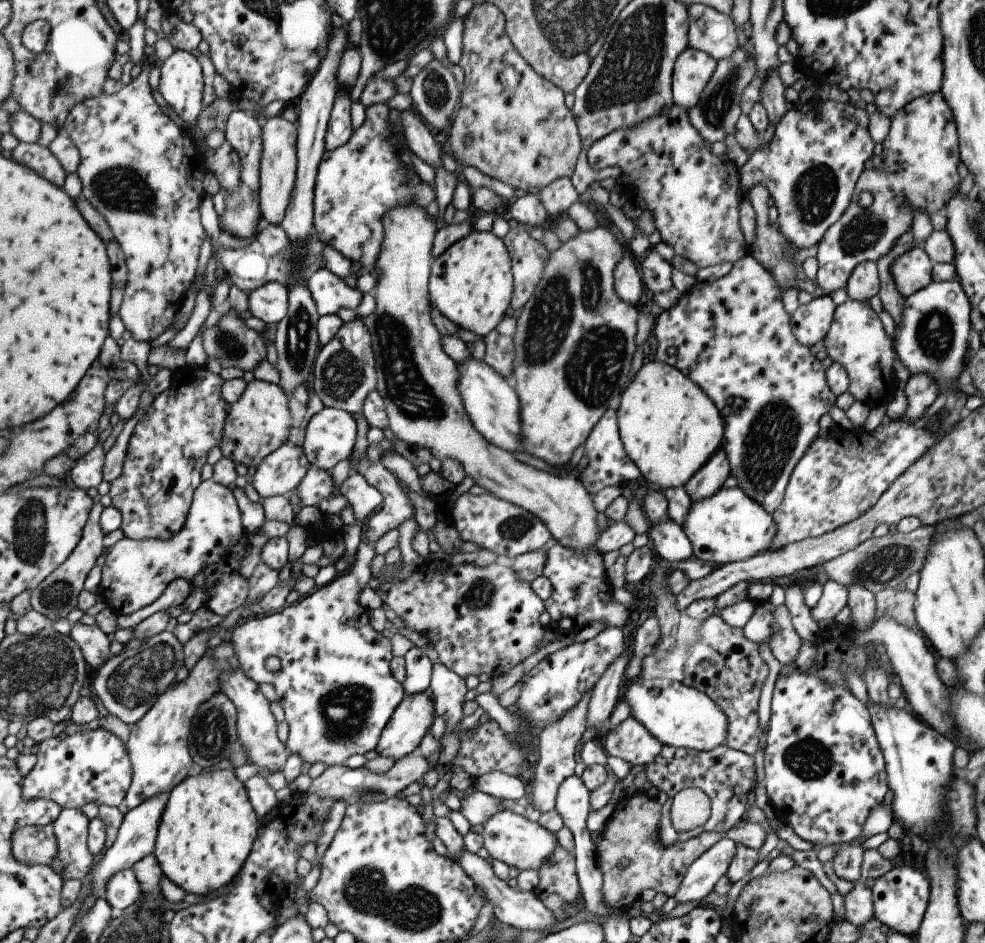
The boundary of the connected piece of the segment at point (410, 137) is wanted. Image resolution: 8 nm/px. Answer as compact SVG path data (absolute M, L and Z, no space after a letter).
M413 109L401 112L403 136L408 148L420 160L434 169L442 167L441 145L436 141L435 132L416 114Z

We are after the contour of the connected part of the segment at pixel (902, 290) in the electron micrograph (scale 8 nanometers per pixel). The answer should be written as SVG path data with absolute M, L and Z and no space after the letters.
M920 246L896 257L891 264L896 290L906 298L917 290L928 286L933 281L932 267L933 262Z

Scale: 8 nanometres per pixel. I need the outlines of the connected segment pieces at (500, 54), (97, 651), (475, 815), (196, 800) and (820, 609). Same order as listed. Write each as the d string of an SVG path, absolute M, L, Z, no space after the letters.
M484 2L481 5L474 5L473 9L467 14L461 17L463 20L463 35L462 35L462 56L458 65L464 70L465 79L463 83L463 89L459 98L459 108L452 118L452 124L450 128L450 135L448 141L450 143L450 155L458 162L459 168L464 166L474 166L476 170L480 170L484 174L488 174L492 178L497 178L512 186L515 189L522 188L529 192L535 192L542 187L546 187L553 180L560 177L568 177L569 179L574 172L576 163L579 159L581 151L581 136L579 135L579 128L575 122L573 112L564 105L565 92L561 91L555 84L552 84L549 80L546 80L543 76L540 76L535 69L533 69L517 51L517 48L513 45L510 37L505 31L505 16L504 13L492 3Z
M76 623L72 626L69 635L81 648L88 666L93 669L99 668L112 656L109 649L111 641L96 623L93 625Z
M475 789L462 794L461 803L460 812L470 825L484 825L484 822L490 820L496 812L503 810L502 799L496 799L494 796Z
M234 769L186 777L170 792L153 854L166 878L186 894L204 898L230 886L253 850L260 820Z
M828 579L821 585L822 596L815 607L810 609L812 618L820 621L832 621L847 604L847 588L838 581Z

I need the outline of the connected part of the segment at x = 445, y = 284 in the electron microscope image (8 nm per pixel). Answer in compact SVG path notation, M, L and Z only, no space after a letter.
M472 230L431 262L431 306L459 328L485 337L506 316L512 295L511 256L503 239L496 237L492 231Z

